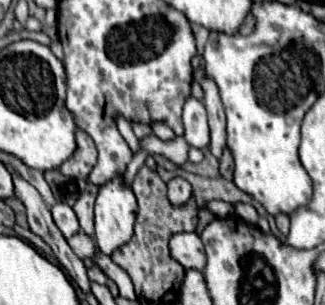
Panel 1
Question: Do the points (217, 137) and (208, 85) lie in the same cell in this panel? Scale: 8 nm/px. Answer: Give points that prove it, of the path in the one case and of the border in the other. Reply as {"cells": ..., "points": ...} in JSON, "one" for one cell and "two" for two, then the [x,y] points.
{"cells":"one","points":[[217,124]]}

